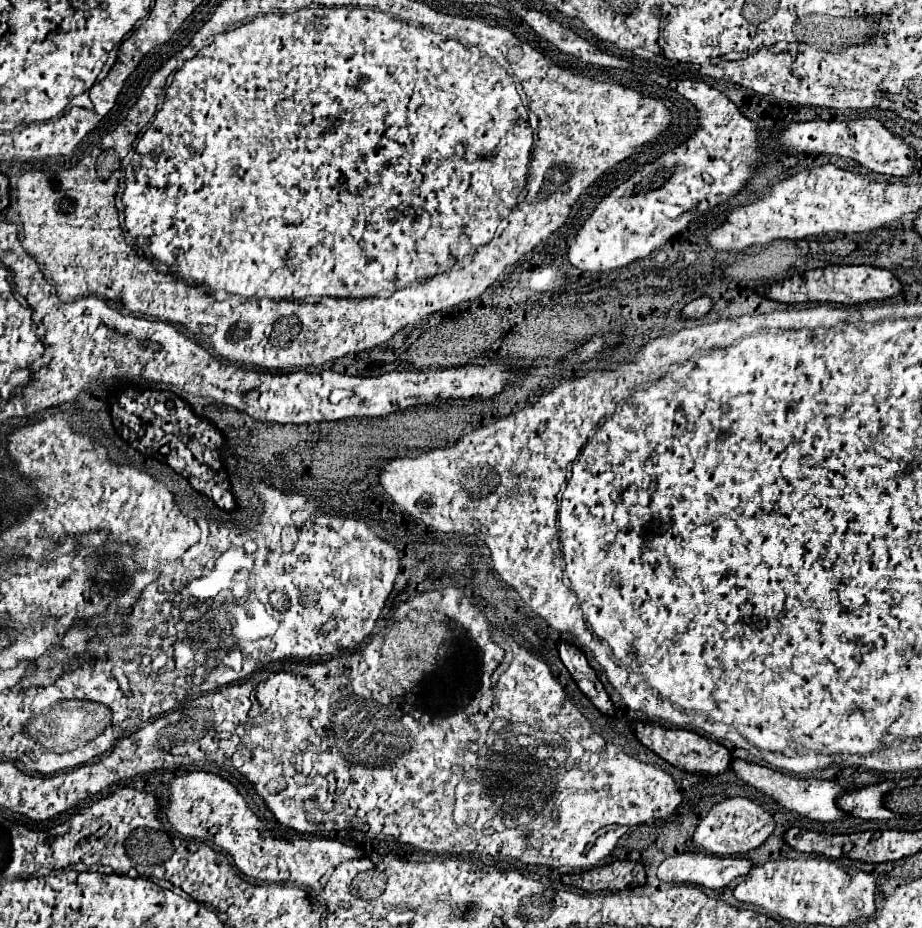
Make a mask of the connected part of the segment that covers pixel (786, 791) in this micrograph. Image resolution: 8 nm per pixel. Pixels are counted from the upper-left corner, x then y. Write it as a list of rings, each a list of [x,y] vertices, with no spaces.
[[[733,759],[731,761],[731,769],[749,785],[757,787],[759,791],[763,791],[765,795],[773,797],[777,803],[781,803],[783,807],[797,811],[803,817],[809,817],[813,821],[835,821],[845,817],[843,811],[837,809],[835,805],[835,797],[839,797],[845,789],[833,781],[825,781],[825,779],[803,779],[803,777],[791,777],[783,771],[777,771],[773,767],[761,767],[755,763],[747,763],[741,759]]]

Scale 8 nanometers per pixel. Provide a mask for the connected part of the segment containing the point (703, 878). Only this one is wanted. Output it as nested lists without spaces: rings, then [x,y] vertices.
[[[681,853],[665,859],[657,877],[667,883],[689,883],[705,889],[721,889],[737,877],[745,877],[753,867],[753,861],[745,857],[717,857],[703,853]]]

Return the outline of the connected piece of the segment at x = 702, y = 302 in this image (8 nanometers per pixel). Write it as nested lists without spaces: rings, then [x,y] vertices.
[[[699,297],[695,301],[691,301],[685,309],[683,309],[683,315],[685,317],[703,317],[707,315],[711,309],[711,299],[709,297]]]

